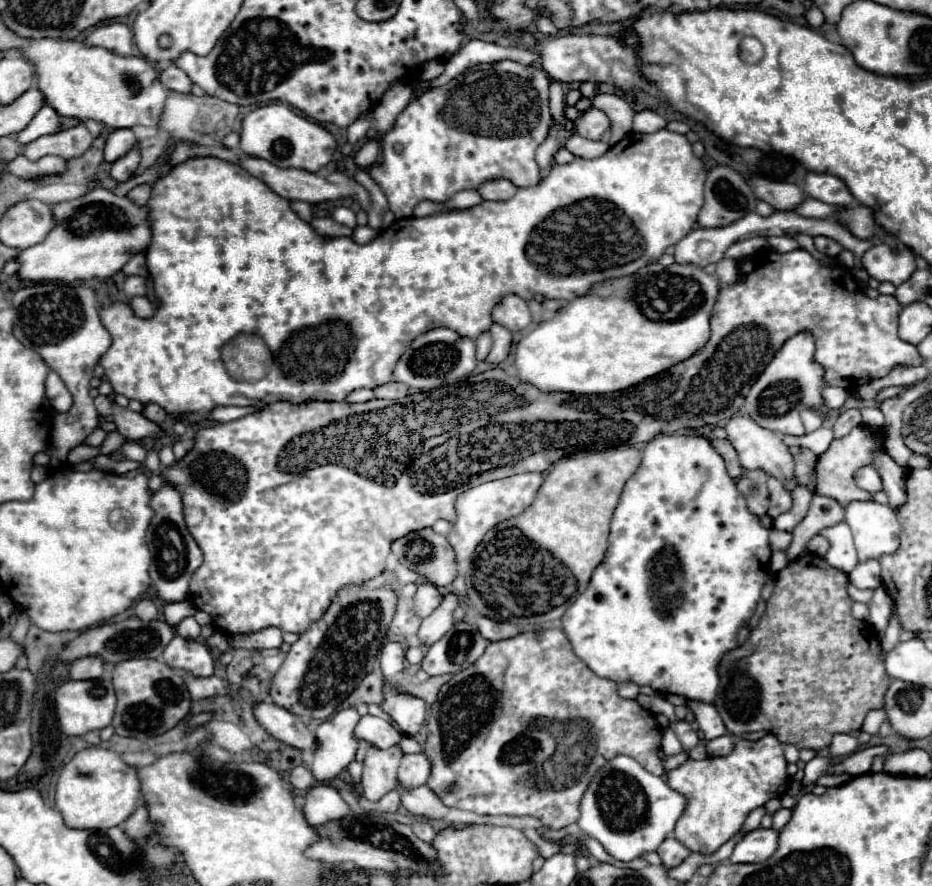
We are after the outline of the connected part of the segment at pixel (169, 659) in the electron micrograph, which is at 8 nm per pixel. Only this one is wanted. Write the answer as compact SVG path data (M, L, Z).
M174 637L164 649L164 661L172 669L180 669L194 677L210 677L214 673L214 661L204 643L188 641L184 637Z

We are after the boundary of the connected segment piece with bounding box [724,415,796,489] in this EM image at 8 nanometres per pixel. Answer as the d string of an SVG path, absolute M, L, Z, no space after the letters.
M746 415L732 417L732 419L726 423L724 429L726 429L728 441L734 445L736 453L738 453L738 459L740 459L740 465L742 465L744 469L762 469L762 471L766 471L768 475L780 479L780 481L786 485L786 489L794 489L794 487L796 487L796 483L794 483L794 461L792 461L792 453L790 453L790 449L782 443L780 433L756 425L756 423L754 423L750 417L746 417Z

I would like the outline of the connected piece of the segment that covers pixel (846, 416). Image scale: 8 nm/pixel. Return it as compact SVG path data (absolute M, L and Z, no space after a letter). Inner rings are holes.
M846 409L834 423L834 437L844 437L852 427L858 425L858 411L860 409Z

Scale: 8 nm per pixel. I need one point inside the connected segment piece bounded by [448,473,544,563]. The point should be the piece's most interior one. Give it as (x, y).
(479, 509)

